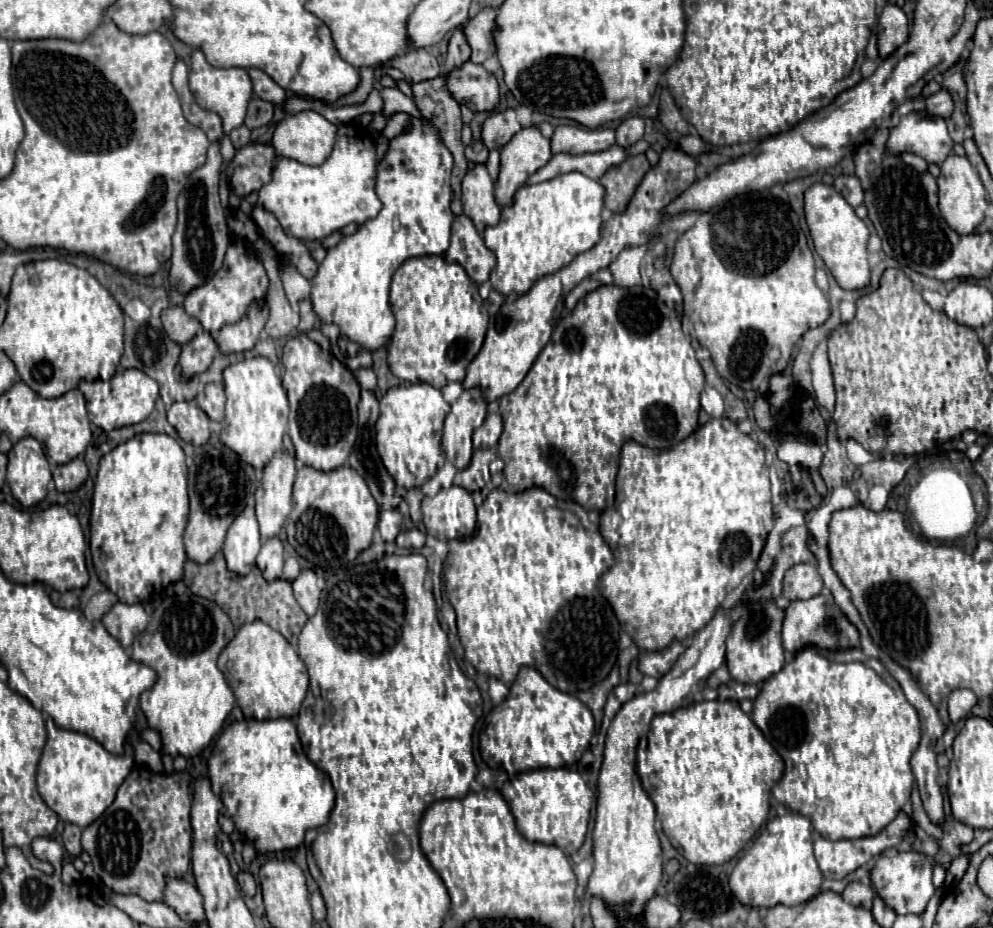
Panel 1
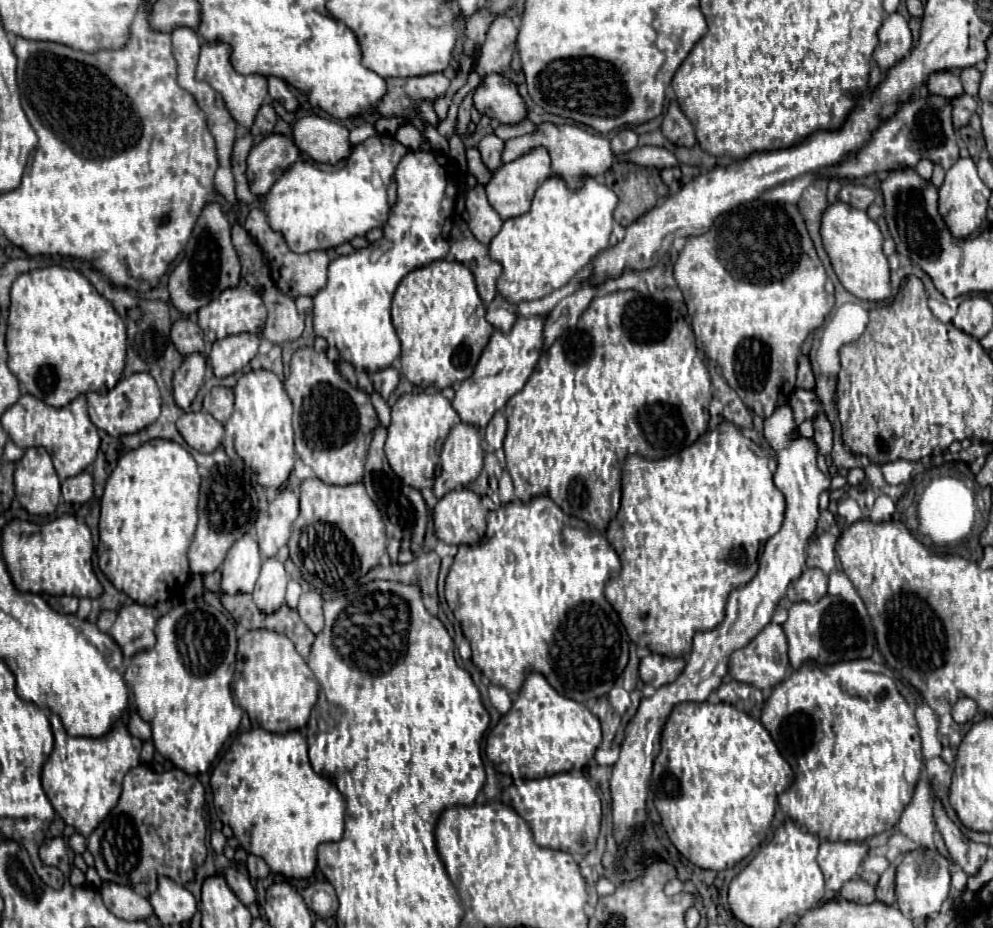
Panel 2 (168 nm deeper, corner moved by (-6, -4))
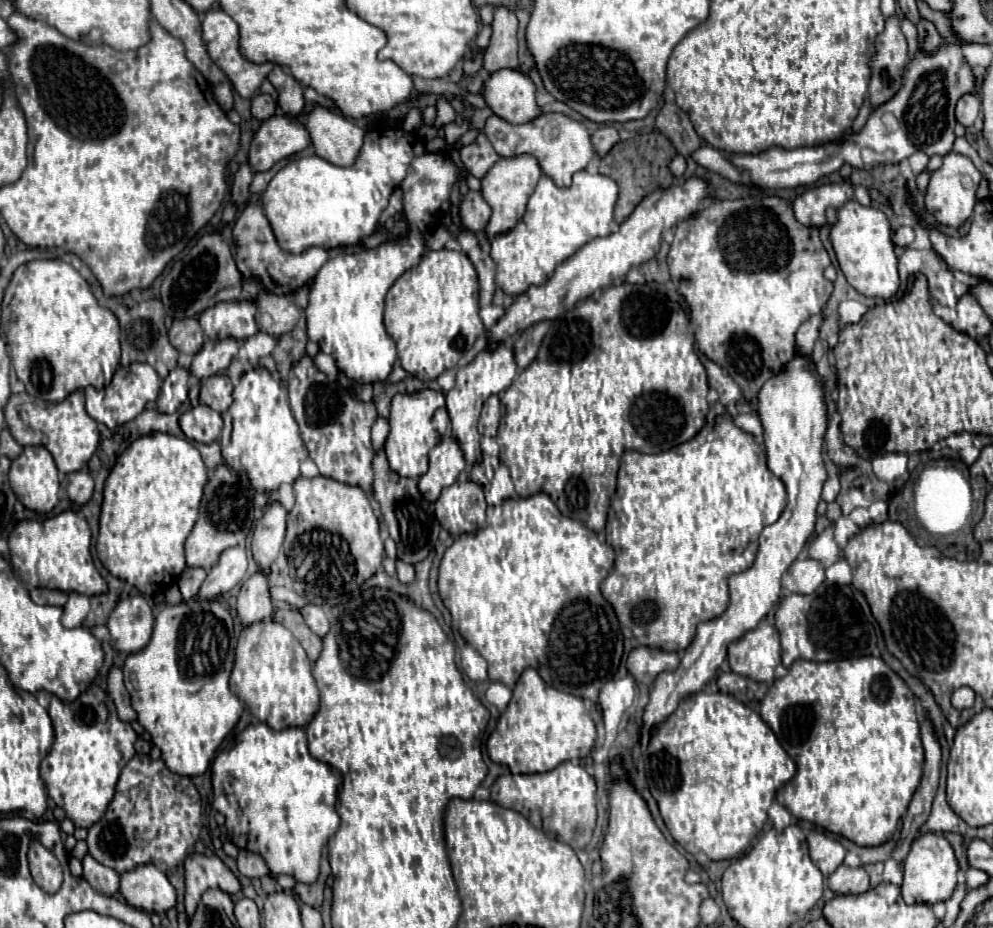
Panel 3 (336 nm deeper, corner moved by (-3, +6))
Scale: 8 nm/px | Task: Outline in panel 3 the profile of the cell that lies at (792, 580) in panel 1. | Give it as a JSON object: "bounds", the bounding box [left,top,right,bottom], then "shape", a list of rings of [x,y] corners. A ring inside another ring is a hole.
{"bounds":[783,559,825,593],"shape":[[[797,559],[785,573],[783,573],[783,587],[791,593],[813,593],[825,581],[825,569],[815,559]]]}

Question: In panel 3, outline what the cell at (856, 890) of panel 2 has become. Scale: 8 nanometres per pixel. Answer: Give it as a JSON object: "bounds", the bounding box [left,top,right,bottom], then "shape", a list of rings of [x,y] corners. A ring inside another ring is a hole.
{"bounds":[829,865,869,893],"shape":[[[841,865],[833,875],[829,875],[829,887],[833,893],[865,893],[869,889],[869,875],[863,867],[847,867]]]}

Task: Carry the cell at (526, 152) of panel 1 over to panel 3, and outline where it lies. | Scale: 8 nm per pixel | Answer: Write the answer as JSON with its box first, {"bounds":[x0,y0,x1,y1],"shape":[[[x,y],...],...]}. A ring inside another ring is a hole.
{"bounds":[481,155,541,237],"shape":[[[515,155],[515,157],[501,157],[491,171],[481,179],[481,195],[491,205],[493,215],[487,225],[487,237],[499,235],[509,231],[525,213],[525,205],[541,177],[541,167],[533,155]]]}

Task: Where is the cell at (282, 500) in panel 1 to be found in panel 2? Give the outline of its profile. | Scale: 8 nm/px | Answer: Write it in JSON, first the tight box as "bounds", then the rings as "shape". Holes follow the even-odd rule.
{"bounds":[256,489,298,557],"shape":[[[282,489],[274,501],[270,501],[268,513],[260,513],[256,521],[258,547],[262,557],[276,557],[292,533],[292,523],[298,517],[298,495]]]}

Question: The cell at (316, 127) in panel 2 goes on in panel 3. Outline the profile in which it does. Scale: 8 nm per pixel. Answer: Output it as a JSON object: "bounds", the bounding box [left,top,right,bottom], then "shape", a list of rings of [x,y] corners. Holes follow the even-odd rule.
{"bounds":[305,107,363,165],"shape":[[[315,107],[305,123],[315,153],[333,165],[351,165],[363,145],[363,129],[337,111]]]}

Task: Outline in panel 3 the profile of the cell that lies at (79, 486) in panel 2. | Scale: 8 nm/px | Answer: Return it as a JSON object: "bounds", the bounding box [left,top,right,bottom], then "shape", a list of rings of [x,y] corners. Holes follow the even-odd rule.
{"bounds":[63,471,93,503],"shape":[[[75,471],[71,475],[63,475],[63,491],[73,503],[87,503],[93,495],[93,479],[89,477],[87,471]]]}

